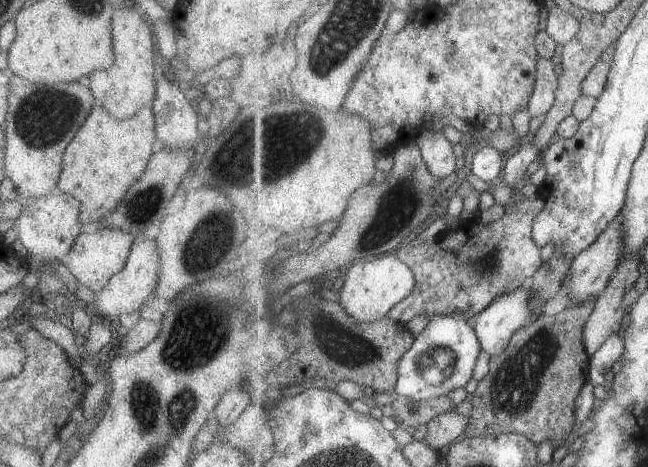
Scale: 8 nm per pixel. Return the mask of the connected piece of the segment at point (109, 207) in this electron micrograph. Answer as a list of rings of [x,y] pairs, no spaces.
[[[147,106],[132,117],[119,120],[103,108],[93,108],[75,138],[64,148],[56,190],[76,198],[82,230],[108,215],[123,200],[127,188],[141,176],[151,156],[151,140],[156,140],[154,126],[153,111]]]

